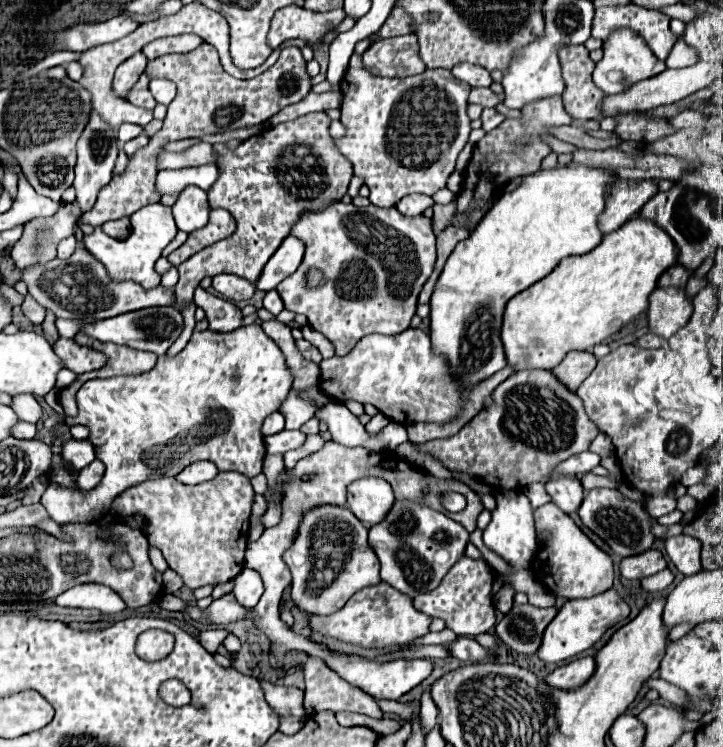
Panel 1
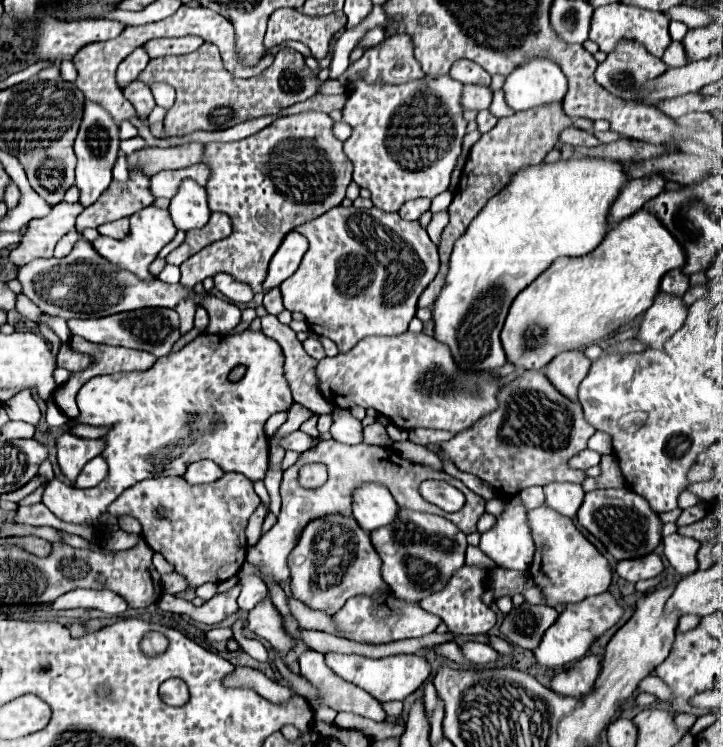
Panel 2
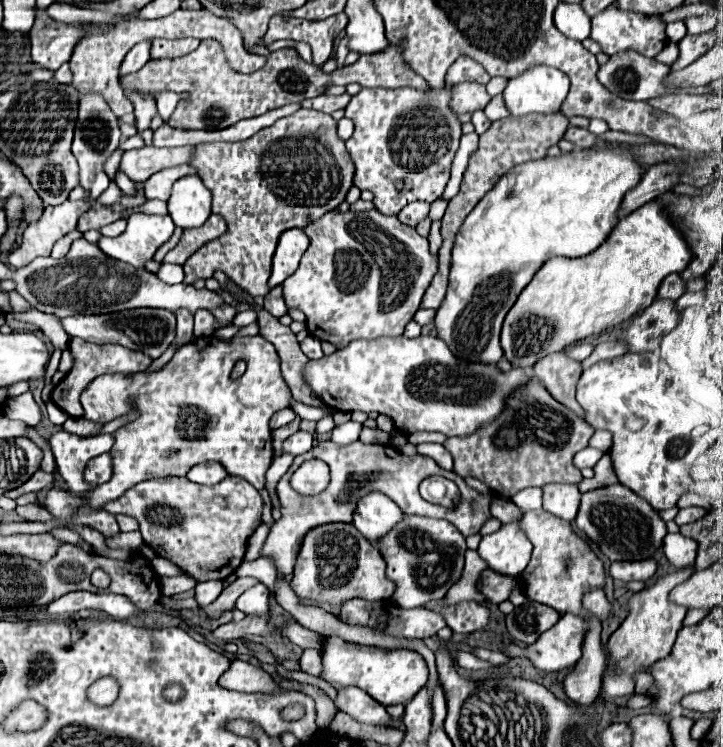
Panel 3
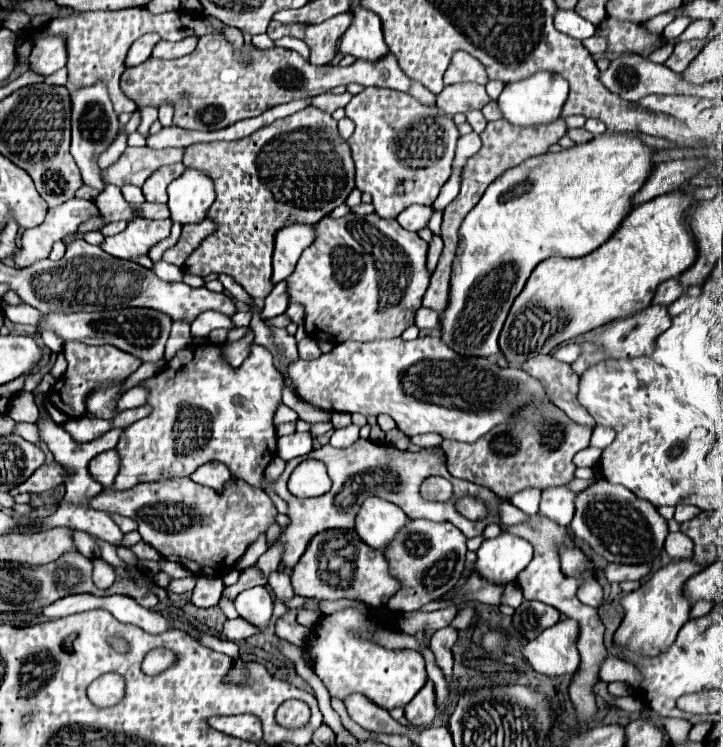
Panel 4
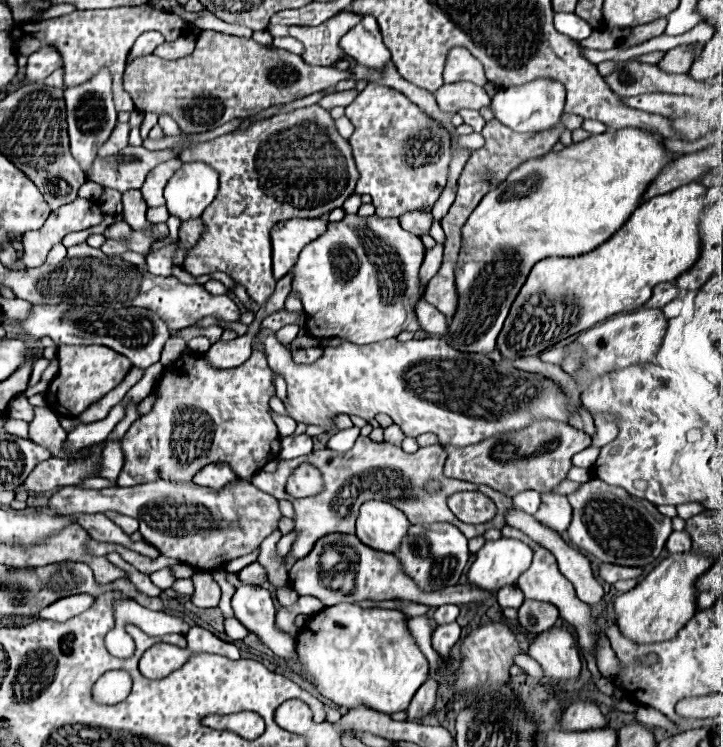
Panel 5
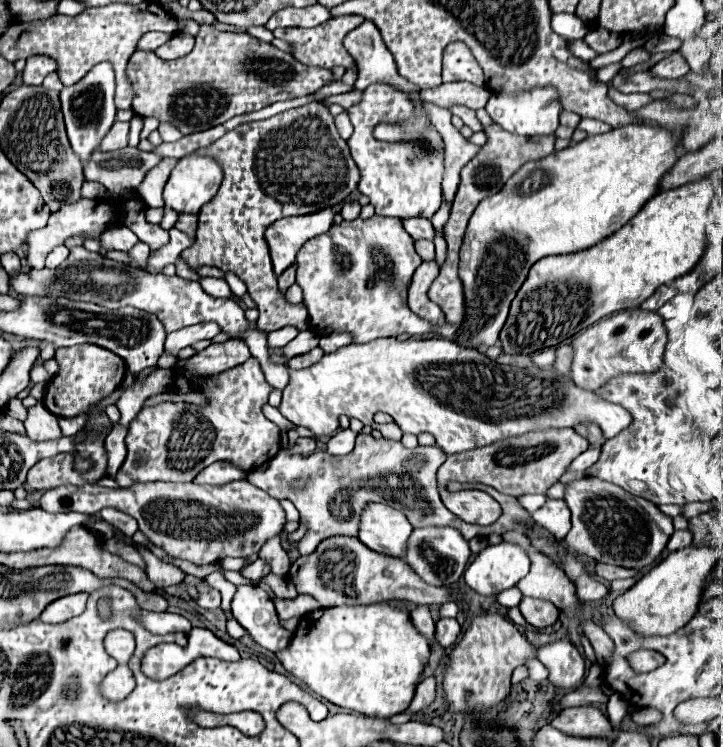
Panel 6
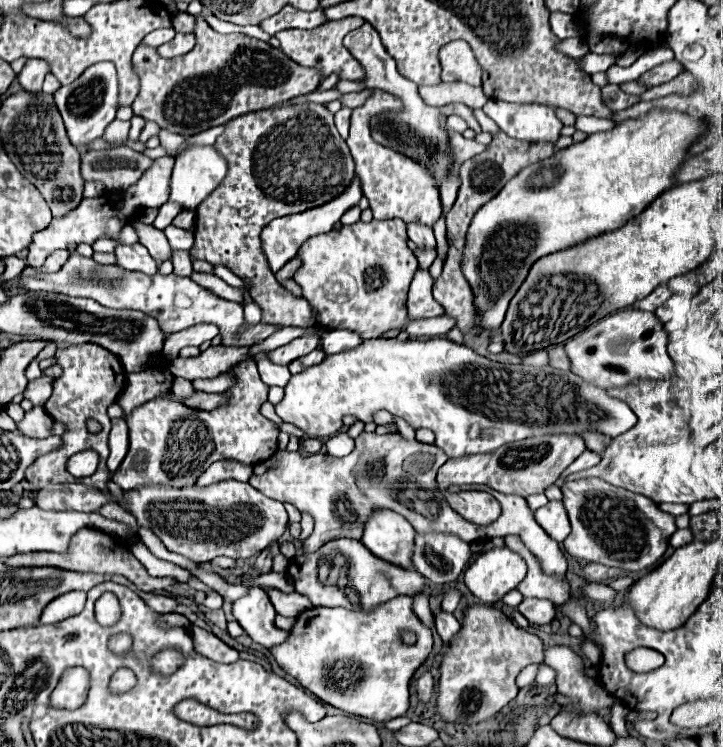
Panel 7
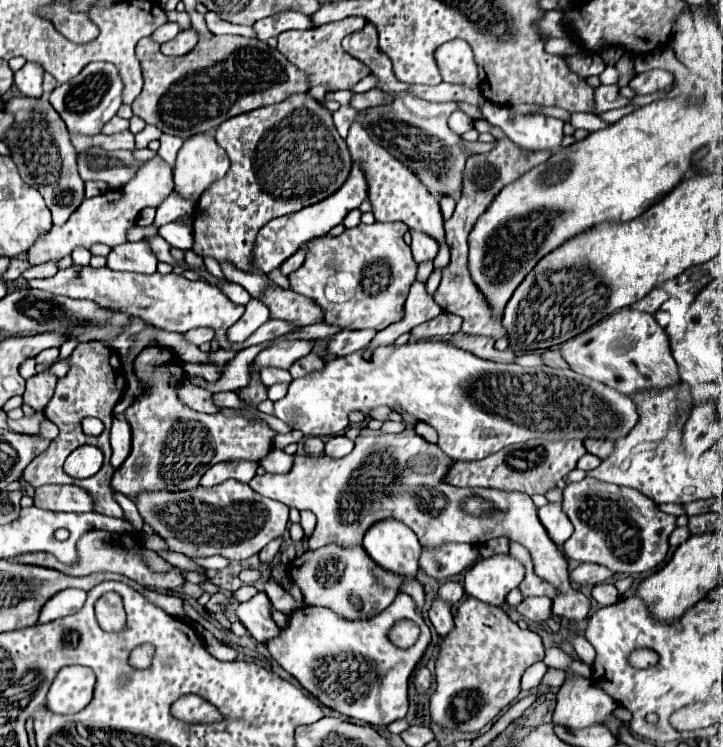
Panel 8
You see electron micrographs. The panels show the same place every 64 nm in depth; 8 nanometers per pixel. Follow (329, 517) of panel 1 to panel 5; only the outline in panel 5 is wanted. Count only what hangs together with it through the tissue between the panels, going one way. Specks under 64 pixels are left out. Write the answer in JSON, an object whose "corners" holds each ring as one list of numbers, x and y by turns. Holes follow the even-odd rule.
{"corners":[[334,532,330,536,322,536,312,552,298,560,292,568,292,588,300,596,314,596,322,600,324,606,336,606,340,602,360,602,360,600,394,600,406,598,412,602,428,604,428,606,442,606,442,604,466,604,466,602,486,602,492,598,492,592,482,590,468,584,456,584,452,588,444,588,442,592,418,592,418,588,400,572,400,562,386,552,376,552,366,544,360,544,356,534,340,534]]}

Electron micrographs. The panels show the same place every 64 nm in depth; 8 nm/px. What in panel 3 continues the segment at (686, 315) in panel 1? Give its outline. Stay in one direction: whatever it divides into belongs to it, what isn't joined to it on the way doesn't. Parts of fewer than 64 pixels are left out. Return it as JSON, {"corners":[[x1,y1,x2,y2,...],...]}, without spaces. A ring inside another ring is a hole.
{"corners":[[654,300,634,322,622,330,622,342,630,346,630,352,656,352,662,338,672,332,682,318,682,312,676,308,674,300]]}

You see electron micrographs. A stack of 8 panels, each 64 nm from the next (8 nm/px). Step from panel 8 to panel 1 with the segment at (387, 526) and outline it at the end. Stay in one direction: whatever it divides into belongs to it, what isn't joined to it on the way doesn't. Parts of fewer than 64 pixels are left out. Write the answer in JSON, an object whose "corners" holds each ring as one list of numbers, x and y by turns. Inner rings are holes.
{"corners":[[366,476,348,484,348,508,364,522,366,528,378,524,394,504,394,492,382,478]]}

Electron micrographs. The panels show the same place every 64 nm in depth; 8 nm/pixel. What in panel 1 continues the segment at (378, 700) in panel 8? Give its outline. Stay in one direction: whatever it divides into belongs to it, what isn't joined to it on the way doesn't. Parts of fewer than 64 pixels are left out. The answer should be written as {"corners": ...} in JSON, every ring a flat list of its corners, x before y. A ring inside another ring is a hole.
{"corners":[[328,658,328,668,332,668,336,674,340,674,346,682,352,686,358,686,366,694,378,698,378,700,398,700,406,692,410,692,414,686,418,686,422,680,426,680,432,674,432,662,430,660,392,660,384,664,368,662,368,660,348,660,348,658]]}

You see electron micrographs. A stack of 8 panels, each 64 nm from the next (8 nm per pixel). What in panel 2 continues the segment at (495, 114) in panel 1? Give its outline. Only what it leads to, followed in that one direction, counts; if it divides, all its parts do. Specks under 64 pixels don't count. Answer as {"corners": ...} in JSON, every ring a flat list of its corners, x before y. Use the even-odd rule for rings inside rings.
{"corners":[[480,110,480,112,478,112,476,122,478,122,478,130,480,130,480,132,488,132,490,128,494,128,494,126,496,126,498,118,496,118,496,116,492,116,492,114,490,114,490,110]]}

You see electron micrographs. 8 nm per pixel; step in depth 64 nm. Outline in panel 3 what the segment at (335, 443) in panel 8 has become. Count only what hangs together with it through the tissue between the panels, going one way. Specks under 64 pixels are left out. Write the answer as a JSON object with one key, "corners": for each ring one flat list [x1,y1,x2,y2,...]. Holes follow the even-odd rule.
{"corners":[[348,420,344,424,338,424,334,430,332,430,332,442,336,444,352,444,358,440,360,436,360,430,362,430,362,424,360,422,354,422,354,420]]}

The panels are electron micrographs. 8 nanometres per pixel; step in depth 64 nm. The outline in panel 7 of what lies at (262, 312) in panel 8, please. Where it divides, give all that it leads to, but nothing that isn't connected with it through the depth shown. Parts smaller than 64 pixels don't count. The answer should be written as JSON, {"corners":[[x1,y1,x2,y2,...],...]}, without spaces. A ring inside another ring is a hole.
{"corners":[[246,304,244,306,244,312,246,312,246,324,258,324,260,322,260,318,262,318,262,310,260,310,260,306,258,304]]}

